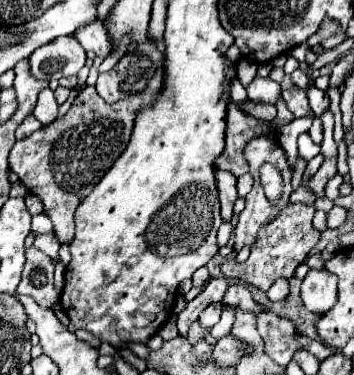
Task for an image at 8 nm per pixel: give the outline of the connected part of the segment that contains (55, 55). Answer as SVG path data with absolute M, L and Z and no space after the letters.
M70 35L58 37L42 47L38 47L30 57L30 73L36 79L60 79L76 75L86 63L86 51Z

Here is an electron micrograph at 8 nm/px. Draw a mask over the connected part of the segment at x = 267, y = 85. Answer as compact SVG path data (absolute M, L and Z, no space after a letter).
M270 77L266 79L254 79L248 87L248 99L250 101L256 101L256 103L264 103L270 105L276 105L276 101L280 99L280 85L276 81L272 81Z

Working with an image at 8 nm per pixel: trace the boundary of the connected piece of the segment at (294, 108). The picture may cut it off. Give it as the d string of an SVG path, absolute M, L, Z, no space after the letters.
M298 87L286 89L286 91L284 91L284 101L286 101L288 109L292 111L295 118L304 117L304 115L312 113L304 89L298 89Z

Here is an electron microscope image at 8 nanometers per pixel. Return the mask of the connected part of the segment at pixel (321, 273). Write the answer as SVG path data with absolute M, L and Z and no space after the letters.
M310 269L302 281L302 301L308 311L322 315L336 303L338 277L328 269Z

